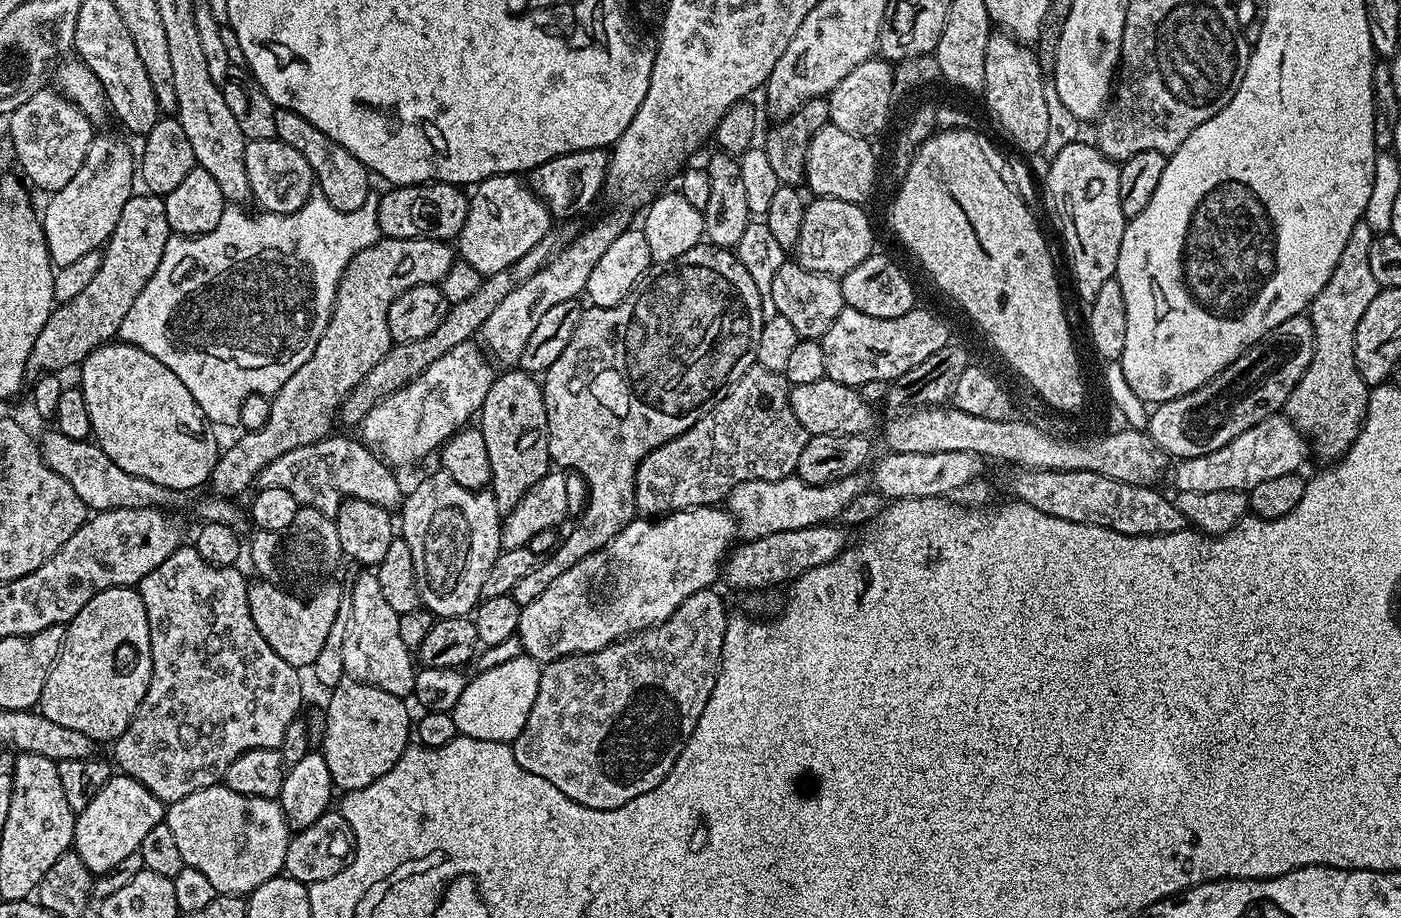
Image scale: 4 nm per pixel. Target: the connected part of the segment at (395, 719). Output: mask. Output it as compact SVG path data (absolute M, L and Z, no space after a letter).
M351 678L340 680L336 684L335 688L331 689L329 696L332 697L328 700L328 717L324 720L324 745L322 745L322 751L326 758L326 766L330 769L330 778L332 779L333 785L335 785L337 789L344 788L340 790L343 790L345 793L354 794L358 790L369 788L370 782L380 780L382 778L382 774L386 774L389 770L391 770L391 768L393 768L398 762L398 758L402 758L404 756L404 751L410 747L410 729L414 724L414 716L411 716L411 714L408 713L408 708L404 705L407 703L405 703L401 697L390 694L386 690L378 690L378 686L370 686L361 680L354 680Z

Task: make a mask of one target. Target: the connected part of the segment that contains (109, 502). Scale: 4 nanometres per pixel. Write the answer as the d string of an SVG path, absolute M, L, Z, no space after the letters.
M50 428L48 432L41 437L39 436L38 445L43 461L55 473L70 482L89 511L97 513L124 507L157 507L164 510L169 508L168 506L174 506L176 508L190 508L198 512L204 507L206 498L202 494L201 487L191 487L188 491L174 490L172 487L159 486L149 479L127 474L126 470L122 470L93 441L68 438L54 428Z

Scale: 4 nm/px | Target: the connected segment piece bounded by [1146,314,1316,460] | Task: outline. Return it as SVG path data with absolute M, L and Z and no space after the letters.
M1307 315L1286 318L1282 326L1274 326L1219 376L1207 380L1198 390L1157 404L1151 409L1147 433L1169 457L1185 460L1210 454L1226 442L1234 442L1242 430L1258 426L1266 418L1277 415L1290 398L1294 386L1306 374L1310 358L1314 358L1314 326Z

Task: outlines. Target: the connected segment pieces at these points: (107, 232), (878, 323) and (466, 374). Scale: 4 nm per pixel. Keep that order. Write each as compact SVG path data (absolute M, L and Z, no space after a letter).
M93 135L90 150L86 150L86 162L82 162L78 174L74 174L62 190L47 197L44 216L42 212L46 246L57 269L69 266L82 254L103 249L112 236L114 226L118 226L122 206L126 206L134 194L132 180L134 184L137 176L138 160L134 152L128 149L126 141L116 136Z
M845 306L842 314L834 318L834 326L820 340L826 358L825 377L854 389L866 382L896 382L914 370L914 366L926 362L930 354L948 347L947 326L934 313L920 307L913 306L898 318L870 318L870 314Z
M469 342L454 346L454 350L442 354L436 362L430 362L430 366L426 366L416 378L402 386L402 390L382 398L382 402L375 404L364 416L364 421L358 425L358 436L363 444L376 453L385 464L401 470L400 468L406 467L407 464L416 464L419 460L426 459L432 451L433 455L453 432L465 427L471 421L468 419L471 416L473 419L479 413L494 379L493 365L486 359L485 353L474 345L475 343Z

